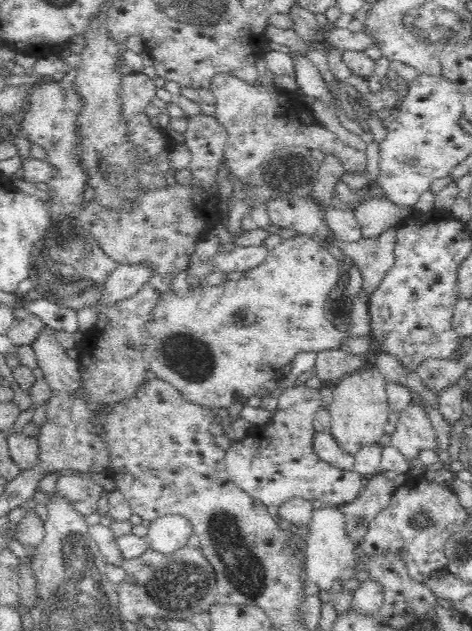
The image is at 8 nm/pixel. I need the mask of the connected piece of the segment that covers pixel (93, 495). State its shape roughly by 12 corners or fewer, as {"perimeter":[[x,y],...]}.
{"perimeter":[[65,471],[56,489],[85,515],[98,511],[105,483]]}

